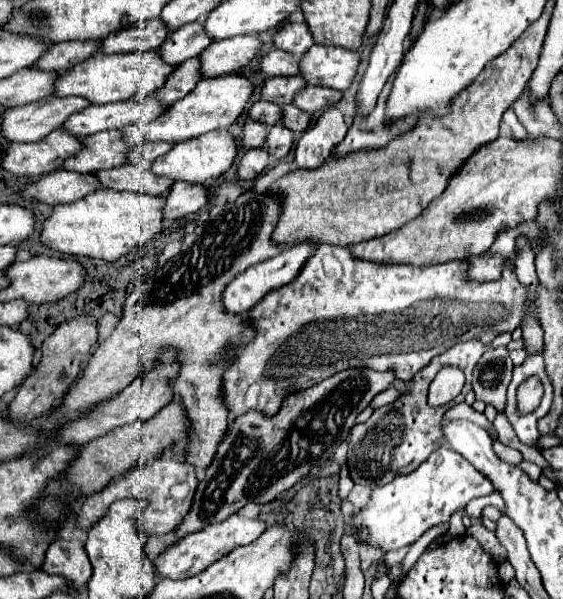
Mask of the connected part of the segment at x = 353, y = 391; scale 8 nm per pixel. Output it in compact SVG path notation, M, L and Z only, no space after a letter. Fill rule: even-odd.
M354 367L334 373L308 389L290 393L282 401L280 411L272 417L258 411L236 417L228 425L204 479L198 483L192 509L174 531L174 543L188 533L224 521L248 503L268 503L276 499L276 495L288 491L296 481L308 475L310 467L334 455L334 449L348 437L356 417L370 405L372 397L388 389L392 381L394 371L380 373L368 367ZM244 445L252 447L250 459L244 459Z

